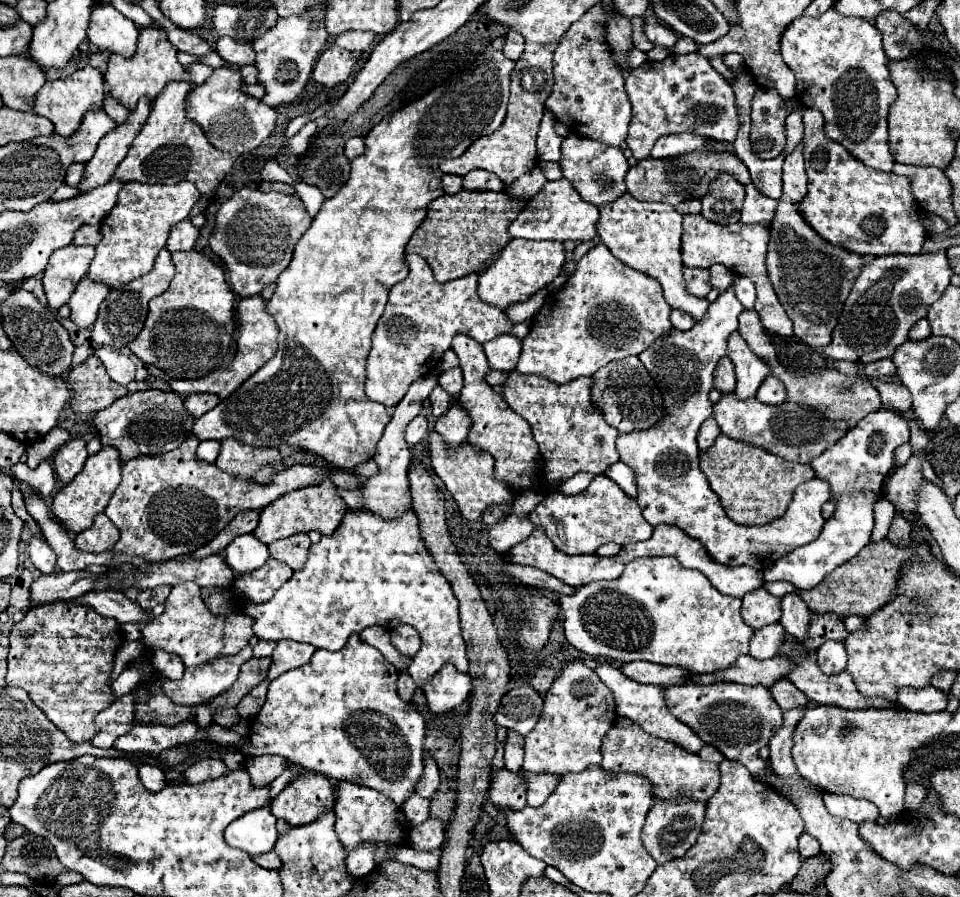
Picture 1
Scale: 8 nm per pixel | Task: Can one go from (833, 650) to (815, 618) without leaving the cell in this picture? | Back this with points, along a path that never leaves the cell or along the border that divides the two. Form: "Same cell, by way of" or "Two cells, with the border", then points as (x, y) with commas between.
Two cells, with the border (815, 652), (818, 651), (818, 649), (824, 643), (826, 643), (826, 641), (834, 640), (844, 642)

